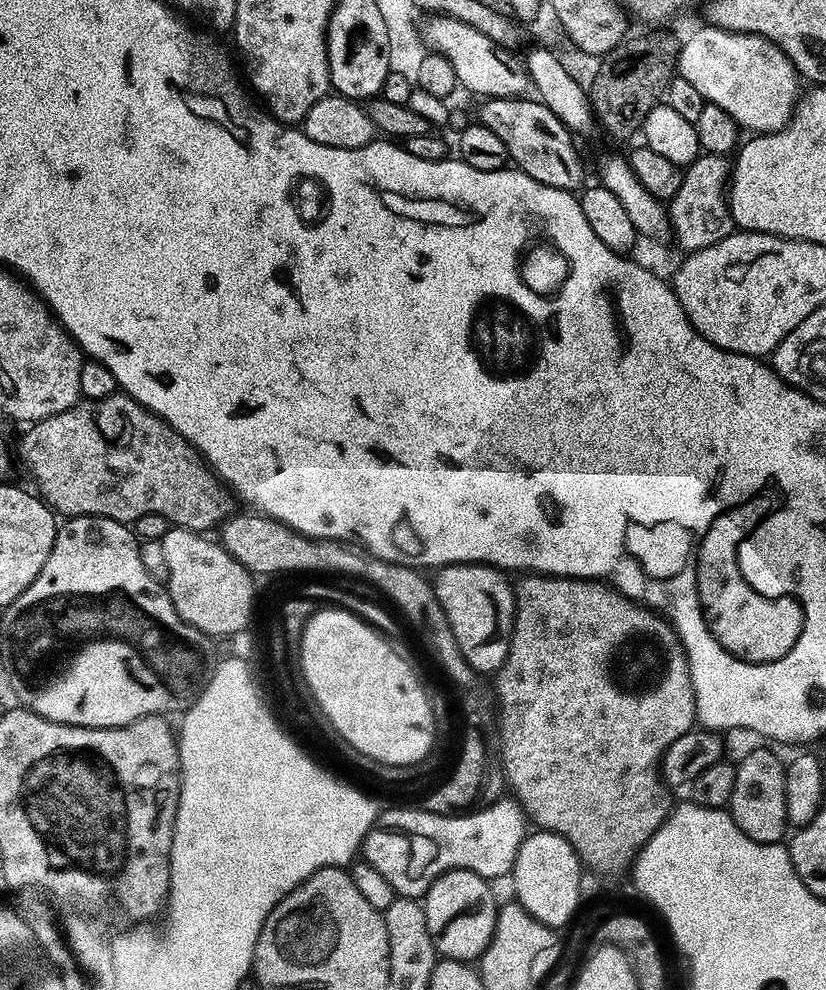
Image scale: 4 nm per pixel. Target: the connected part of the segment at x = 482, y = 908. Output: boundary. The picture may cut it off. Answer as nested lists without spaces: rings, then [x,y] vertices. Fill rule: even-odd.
[[[449,870],[432,883],[422,903],[426,930],[430,930],[430,938],[443,959],[476,962],[490,946],[498,911],[498,899],[492,888],[489,881],[470,870]]]

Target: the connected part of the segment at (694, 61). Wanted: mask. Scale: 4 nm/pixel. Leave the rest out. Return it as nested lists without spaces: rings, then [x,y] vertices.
[[[703,25],[689,40],[685,39],[676,57],[676,72],[698,90],[698,94],[709,104],[718,106],[734,118],[741,129],[752,134],[777,132],[792,119],[792,109],[796,106],[798,91],[796,67],[788,60],[788,55],[776,44],[760,35],[746,35],[744,32],[728,32],[712,25]]]

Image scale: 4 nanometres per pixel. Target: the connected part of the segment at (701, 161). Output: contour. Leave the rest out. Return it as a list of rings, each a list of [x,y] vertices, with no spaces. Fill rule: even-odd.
[[[701,154],[693,164],[683,169],[680,185],[672,199],[667,201],[668,222],[671,235],[676,236],[685,253],[696,252],[726,238],[734,230],[732,214],[726,203],[726,172],[712,168],[713,157]]]

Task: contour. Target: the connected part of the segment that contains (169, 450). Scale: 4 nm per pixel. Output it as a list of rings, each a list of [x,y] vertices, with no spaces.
[[[117,394],[107,396],[101,400],[81,399],[71,410],[62,410],[62,414],[54,414],[45,420],[29,423],[25,428],[28,429],[20,436],[20,460],[24,463],[25,470],[32,475],[33,482],[36,483],[37,489],[35,488],[35,491],[39,493],[44,503],[61,517],[105,516],[111,520],[117,520],[120,524],[131,525],[147,512],[153,512],[165,516],[169,525],[177,528],[188,528],[191,532],[204,534],[209,531],[207,528],[213,527],[212,529],[215,529],[223,524],[229,516],[233,515],[232,500],[234,501],[234,496],[228,485],[208,467],[204,457],[197,452],[195,446],[189,440],[182,438],[182,434],[174,431],[163,418],[156,416],[148,408],[143,408],[133,396]]]

